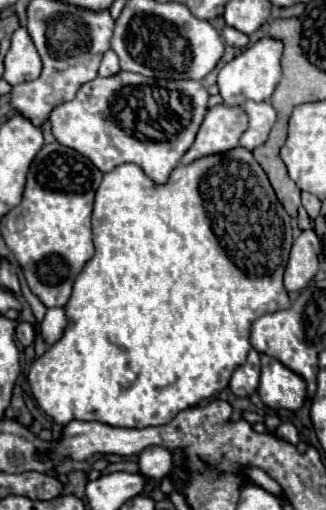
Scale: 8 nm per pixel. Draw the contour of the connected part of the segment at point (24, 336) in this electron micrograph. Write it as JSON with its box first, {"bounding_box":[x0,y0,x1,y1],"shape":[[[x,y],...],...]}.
{"bounding_box":[17,322,35,346],"shape":[[[19,322],[19,324],[17,324],[17,340],[19,340],[23,346],[31,346],[31,344],[33,344],[33,338],[35,338],[33,326],[27,324],[27,322]]]}

